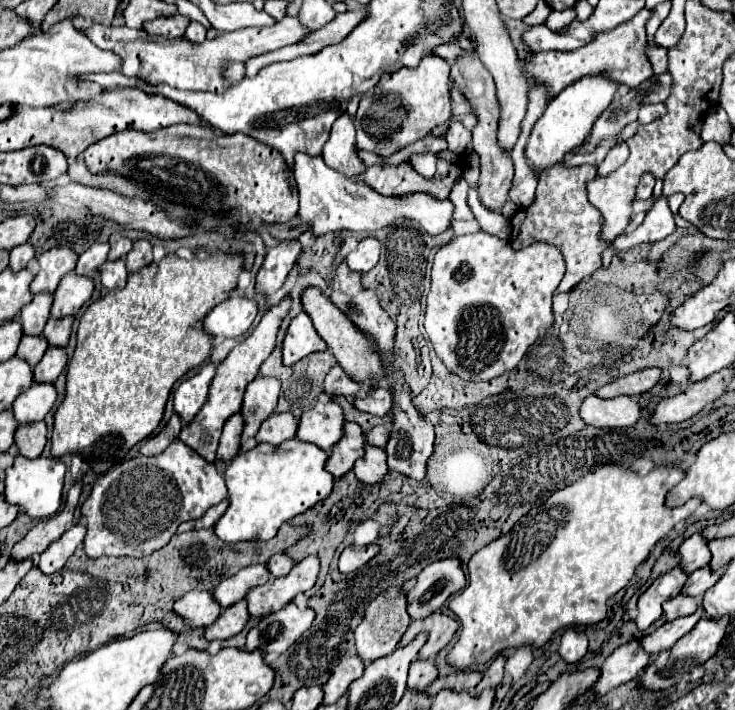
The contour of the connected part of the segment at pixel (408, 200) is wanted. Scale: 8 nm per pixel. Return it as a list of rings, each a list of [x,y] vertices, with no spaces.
[[[295,156],[295,180],[299,188],[299,220],[309,226],[313,236],[323,236],[327,232],[355,230],[355,232],[375,232],[381,228],[395,226],[397,220],[415,220],[427,234],[441,234],[451,228],[453,222],[453,202],[449,198],[441,200],[433,194],[417,192],[411,196],[383,196],[359,180],[343,180],[339,172],[331,172],[323,164],[321,156]]]

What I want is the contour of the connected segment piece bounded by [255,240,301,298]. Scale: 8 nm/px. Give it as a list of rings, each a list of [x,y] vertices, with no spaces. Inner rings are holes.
[[[285,240],[285,242],[279,242],[279,244],[271,246],[267,250],[263,266],[257,272],[255,292],[261,294],[263,298],[275,294],[283,286],[283,282],[287,278],[287,272],[295,264],[299,252],[301,252],[301,244],[297,240],[291,240],[291,242]]]

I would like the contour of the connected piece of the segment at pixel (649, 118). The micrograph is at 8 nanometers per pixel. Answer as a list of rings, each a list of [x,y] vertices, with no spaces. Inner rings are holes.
[[[647,104],[639,110],[639,122],[641,124],[647,124],[647,122],[653,122],[657,118],[661,118],[665,114],[665,106],[663,104]]]

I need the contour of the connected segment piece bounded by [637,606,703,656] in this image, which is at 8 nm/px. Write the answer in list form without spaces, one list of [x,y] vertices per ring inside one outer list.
[[[699,606],[697,612],[691,614],[691,616],[685,616],[685,618],[673,620],[673,622],[667,622],[661,628],[657,628],[655,632],[637,638],[637,642],[641,644],[641,648],[649,656],[659,656],[663,650],[671,648],[681,636],[685,636],[701,618],[703,618],[703,606]]]

